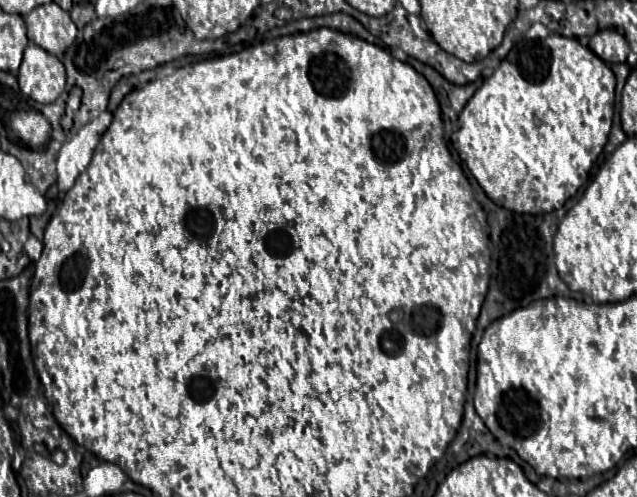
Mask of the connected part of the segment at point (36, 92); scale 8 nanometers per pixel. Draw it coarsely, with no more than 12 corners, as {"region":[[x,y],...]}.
{"region":[[28,44],[18,84],[28,98],[50,104],[66,86],[56,56]]}

